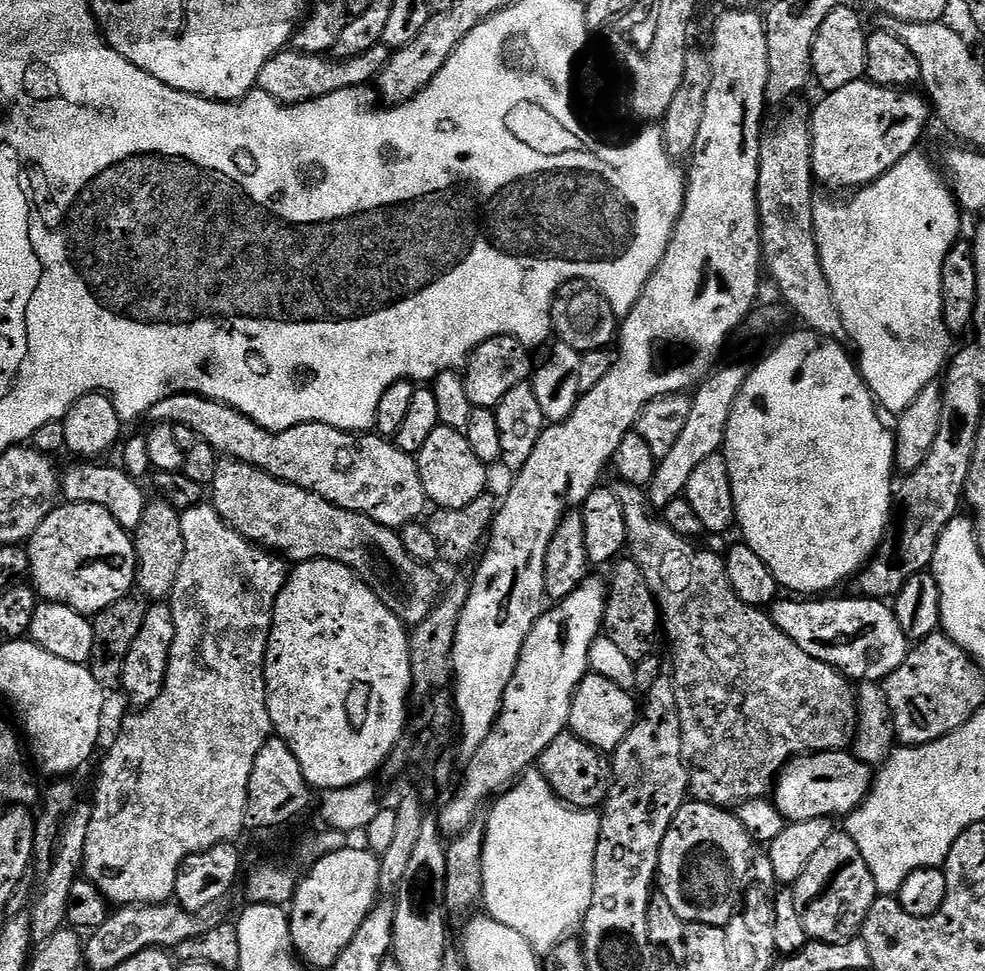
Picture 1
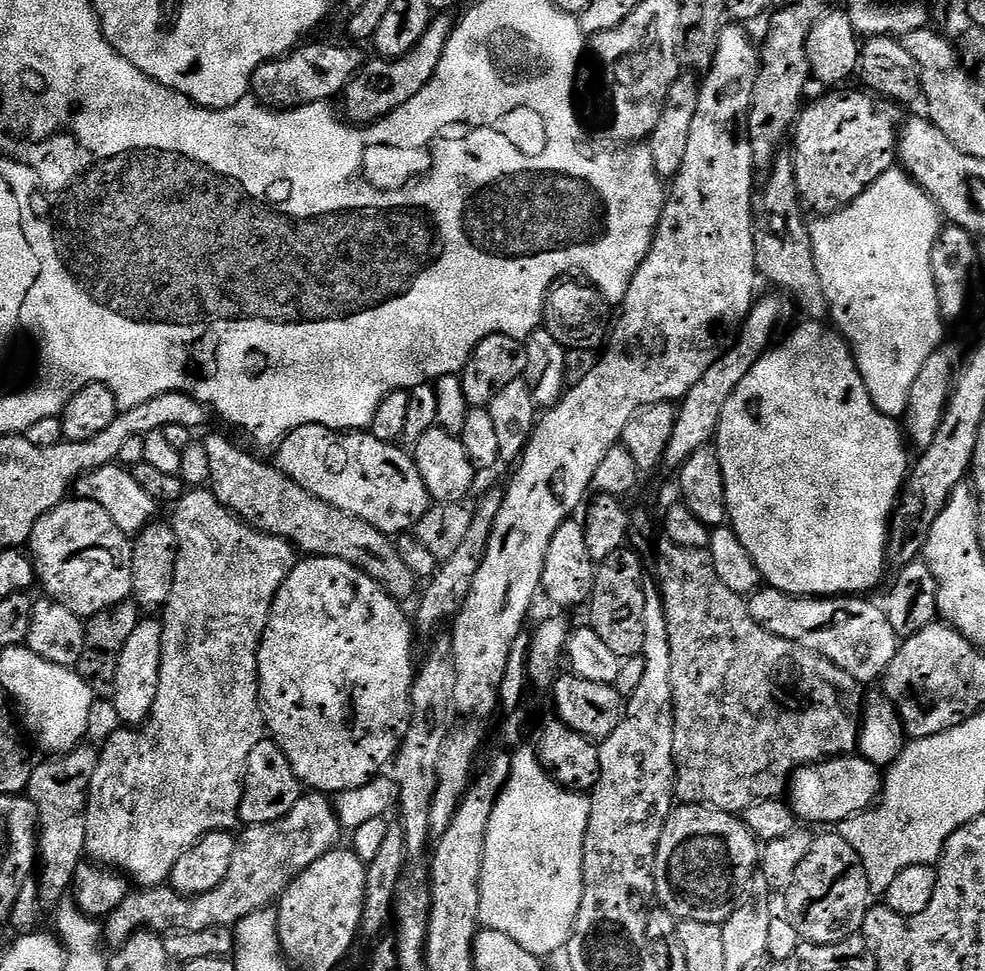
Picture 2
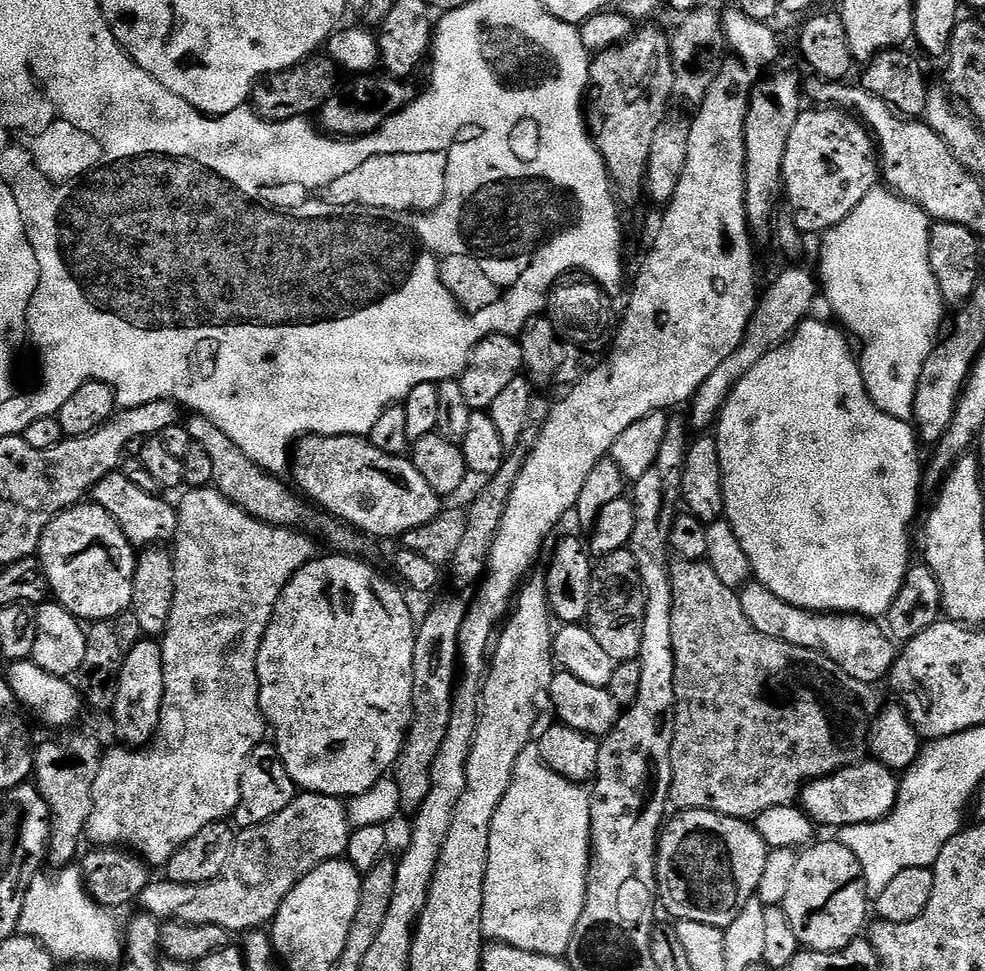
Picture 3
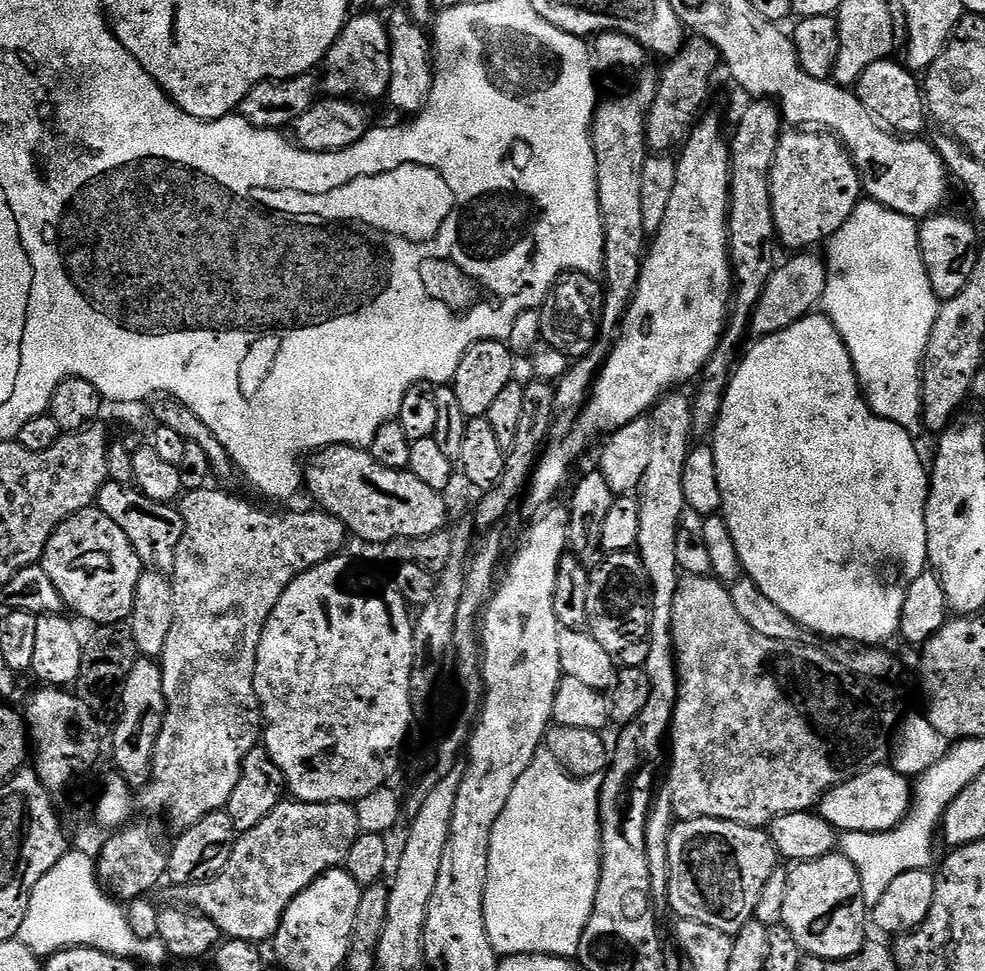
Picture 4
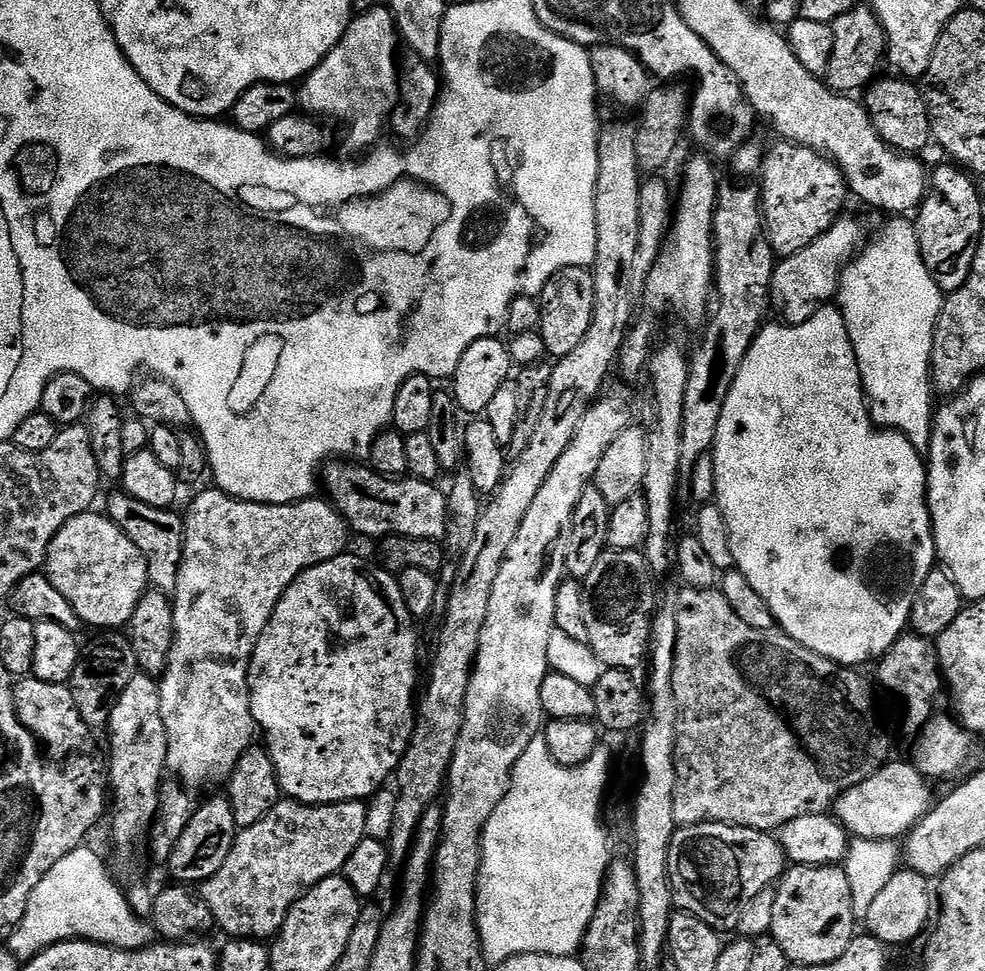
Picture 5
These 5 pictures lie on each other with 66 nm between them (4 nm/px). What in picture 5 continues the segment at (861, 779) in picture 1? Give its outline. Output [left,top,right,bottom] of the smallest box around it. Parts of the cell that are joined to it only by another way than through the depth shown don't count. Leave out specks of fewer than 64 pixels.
[834,762,934,840]

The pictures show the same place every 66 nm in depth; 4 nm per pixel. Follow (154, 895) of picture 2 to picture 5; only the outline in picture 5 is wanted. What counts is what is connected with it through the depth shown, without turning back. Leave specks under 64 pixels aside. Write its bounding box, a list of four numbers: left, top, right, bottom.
[198,798,368,942]

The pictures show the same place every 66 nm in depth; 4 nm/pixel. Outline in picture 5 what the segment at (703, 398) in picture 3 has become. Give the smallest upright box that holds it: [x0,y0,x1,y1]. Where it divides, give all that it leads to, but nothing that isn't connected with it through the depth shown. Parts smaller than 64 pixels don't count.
[770,214,861,324]

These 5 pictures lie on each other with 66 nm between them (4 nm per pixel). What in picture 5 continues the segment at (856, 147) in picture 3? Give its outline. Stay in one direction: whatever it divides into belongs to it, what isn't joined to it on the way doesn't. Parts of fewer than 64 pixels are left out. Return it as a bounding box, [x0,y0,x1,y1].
[760,142,850,258]

